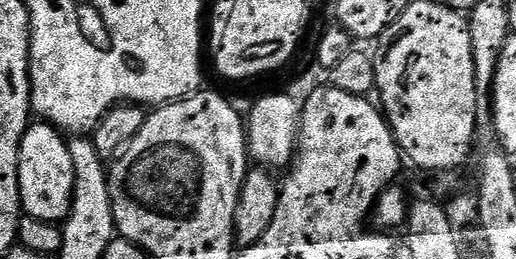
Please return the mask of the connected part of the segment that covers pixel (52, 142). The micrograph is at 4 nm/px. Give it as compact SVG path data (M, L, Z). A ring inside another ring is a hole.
M36 121L24 132L20 142L20 206L24 215L38 217L47 223L59 224L72 210L74 189L74 161L70 157L68 139L51 123Z

